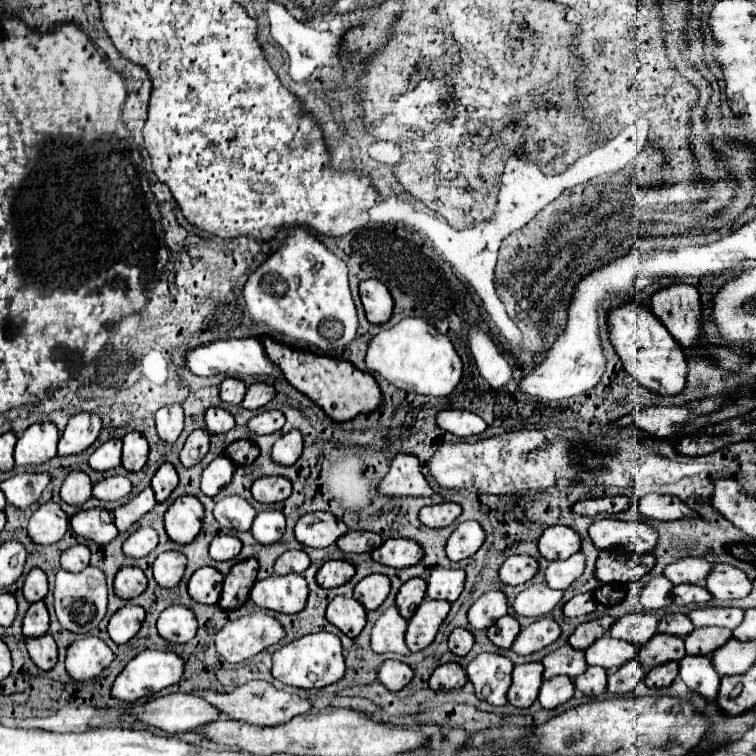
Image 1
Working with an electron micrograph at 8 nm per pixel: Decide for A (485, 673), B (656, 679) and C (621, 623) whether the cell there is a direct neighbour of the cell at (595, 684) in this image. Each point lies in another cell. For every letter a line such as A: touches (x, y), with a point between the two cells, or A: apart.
A: apart
B: apart
C: apart

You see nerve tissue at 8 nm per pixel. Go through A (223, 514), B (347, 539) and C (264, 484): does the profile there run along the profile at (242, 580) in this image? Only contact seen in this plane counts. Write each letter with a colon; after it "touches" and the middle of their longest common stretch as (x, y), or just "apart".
A: apart
B: apart
C: apart

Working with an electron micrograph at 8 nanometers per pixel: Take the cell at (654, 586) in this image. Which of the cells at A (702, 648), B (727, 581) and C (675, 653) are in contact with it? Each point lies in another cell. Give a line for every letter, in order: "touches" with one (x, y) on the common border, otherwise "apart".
A: apart
B: apart
C: apart

